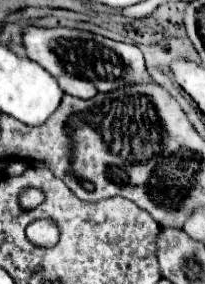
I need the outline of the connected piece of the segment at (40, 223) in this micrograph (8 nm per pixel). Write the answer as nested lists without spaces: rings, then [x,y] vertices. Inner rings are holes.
[[[38,219],[30,223],[25,234],[35,245],[55,245],[55,241],[59,239],[59,231],[51,219]]]

